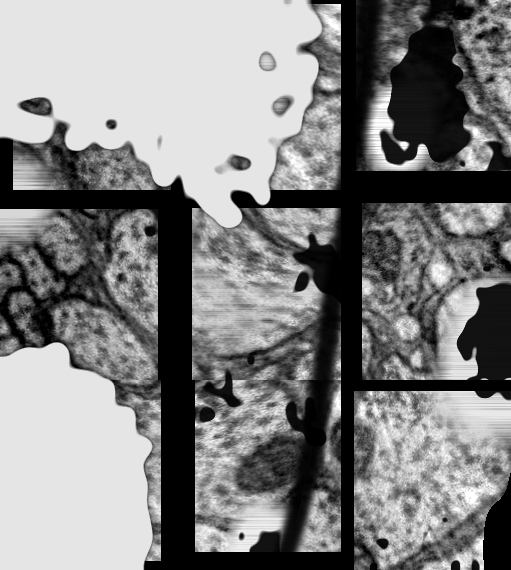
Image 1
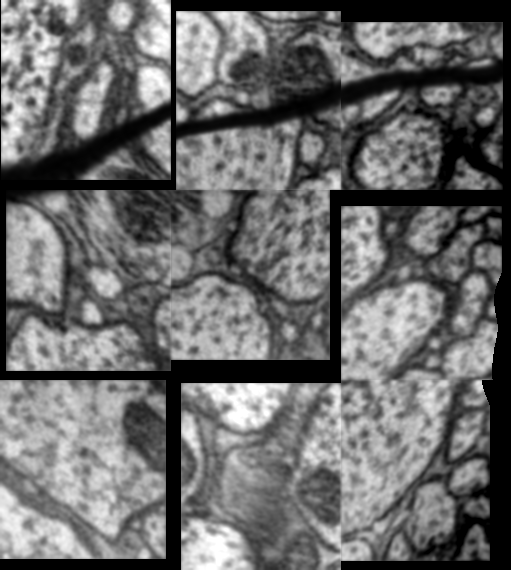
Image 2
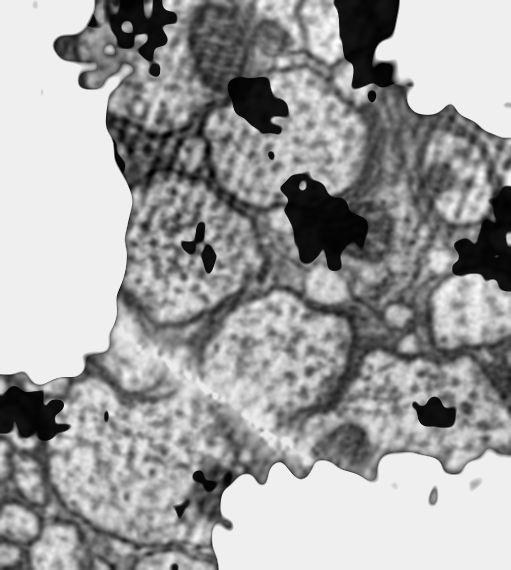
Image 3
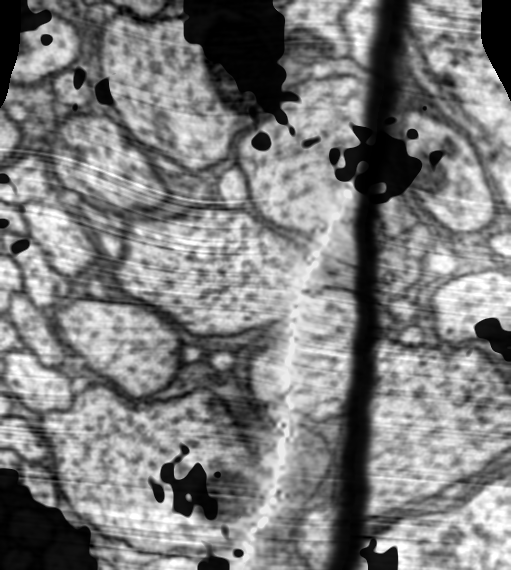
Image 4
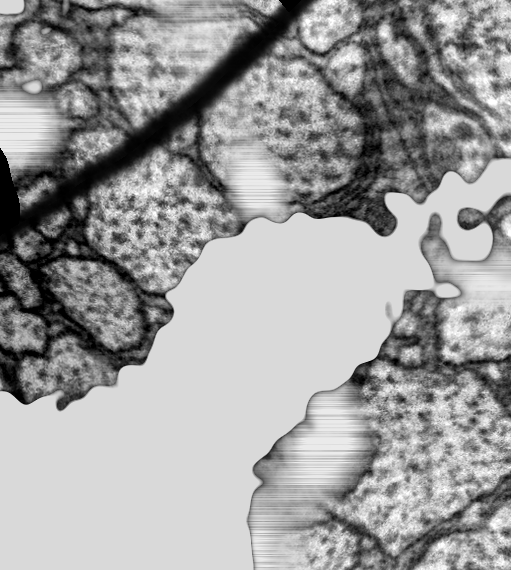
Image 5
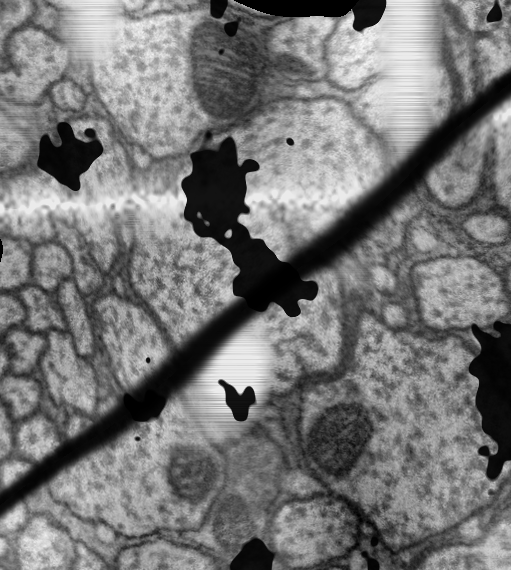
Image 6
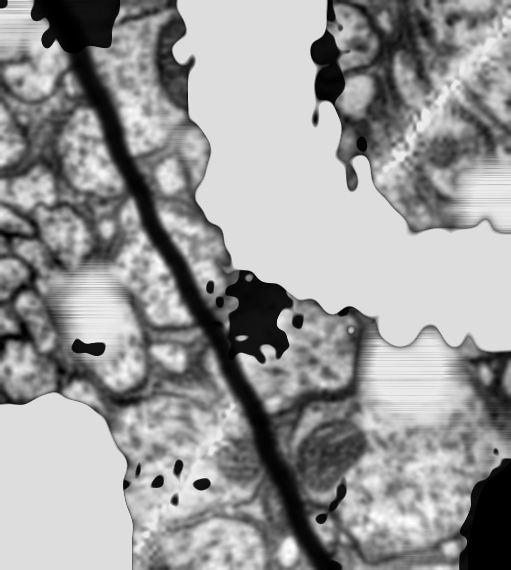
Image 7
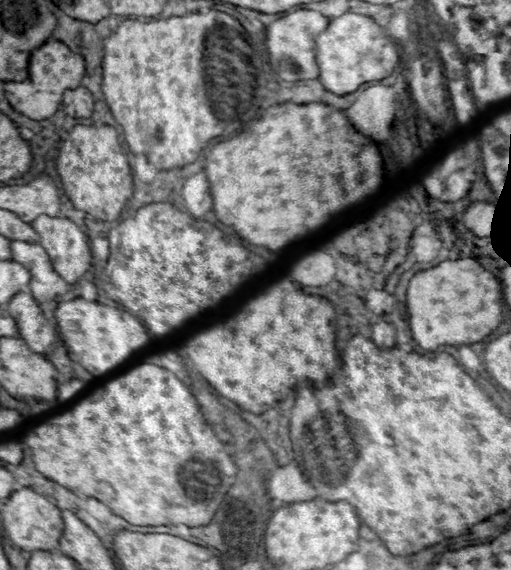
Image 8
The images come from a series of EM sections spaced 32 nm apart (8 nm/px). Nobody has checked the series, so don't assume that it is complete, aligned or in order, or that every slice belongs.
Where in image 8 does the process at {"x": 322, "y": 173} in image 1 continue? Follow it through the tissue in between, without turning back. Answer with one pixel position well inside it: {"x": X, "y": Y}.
{"x": 303, "y": 174}

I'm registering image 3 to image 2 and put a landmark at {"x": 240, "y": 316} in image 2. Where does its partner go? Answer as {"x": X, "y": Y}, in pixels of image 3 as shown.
{"x": 242, "y": 335}

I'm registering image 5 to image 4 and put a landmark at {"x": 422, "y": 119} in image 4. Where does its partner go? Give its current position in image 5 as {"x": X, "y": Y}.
{"x": 440, "y": 112}

